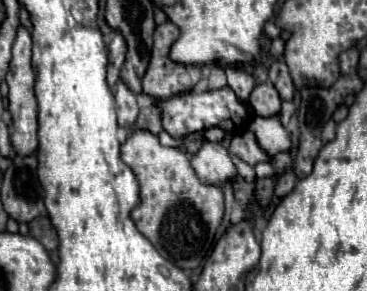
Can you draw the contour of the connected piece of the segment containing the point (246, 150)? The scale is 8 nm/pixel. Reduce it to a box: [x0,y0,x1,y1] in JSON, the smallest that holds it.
[228,131,270,165]

